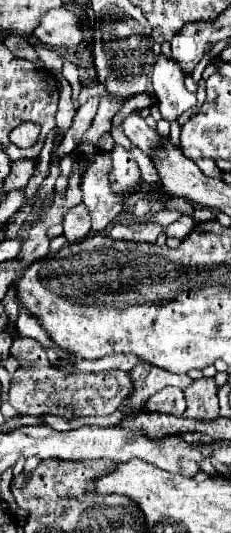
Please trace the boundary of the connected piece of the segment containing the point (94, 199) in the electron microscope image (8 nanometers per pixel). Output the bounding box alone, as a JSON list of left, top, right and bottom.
[83,152,123,232]

